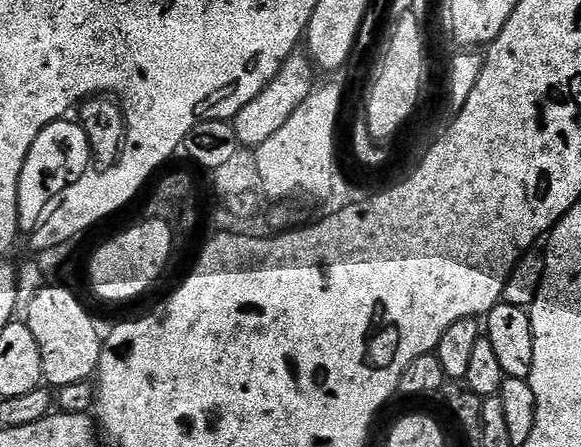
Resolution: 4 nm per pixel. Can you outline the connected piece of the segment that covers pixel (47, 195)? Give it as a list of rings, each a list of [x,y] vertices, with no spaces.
[[[73,119],[54,121],[34,140],[18,181],[18,227],[20,234],[32,236],[42,226],[44,213],[57,198],[80,184],[91,167],[91,148],[83,126]]]

